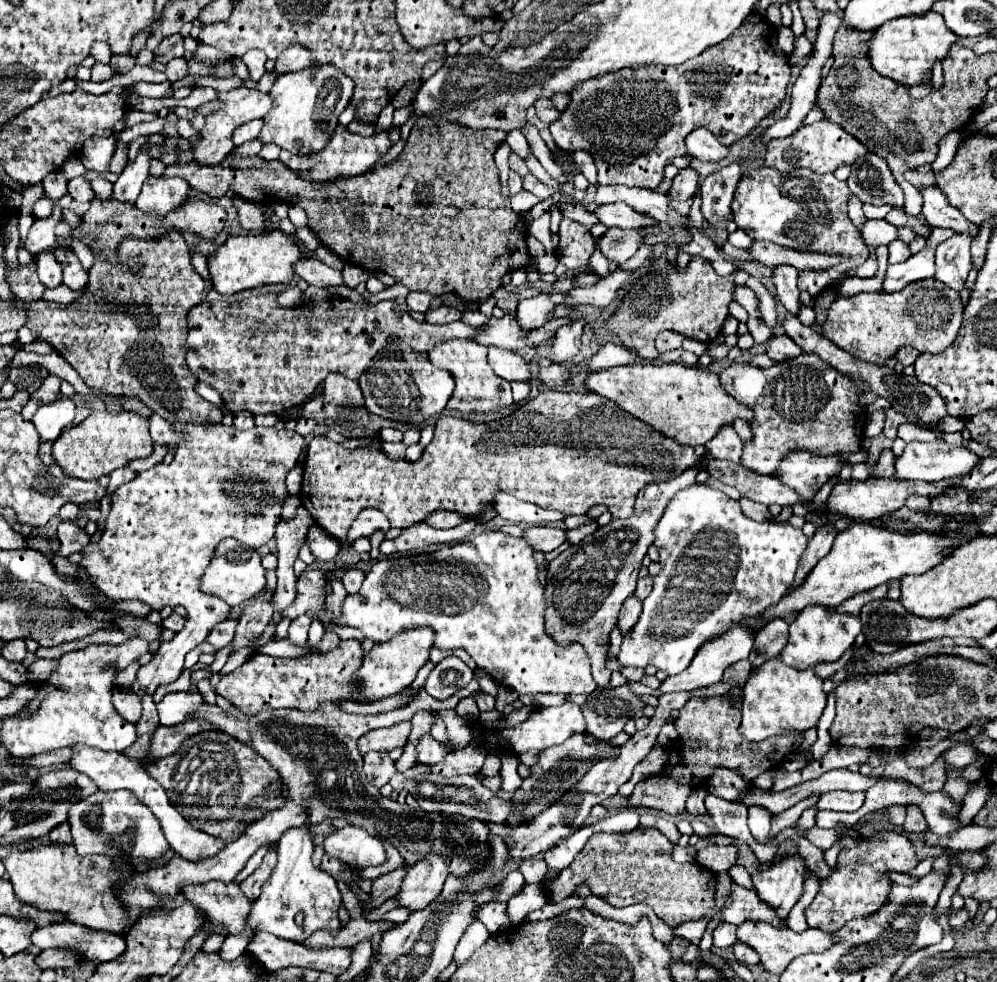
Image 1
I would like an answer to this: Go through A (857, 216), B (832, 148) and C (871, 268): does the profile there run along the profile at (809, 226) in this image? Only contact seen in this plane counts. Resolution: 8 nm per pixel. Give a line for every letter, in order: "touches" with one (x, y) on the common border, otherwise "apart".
A: touches (849, 216)
B: touches (796, 168)
C: touches (859, 265)

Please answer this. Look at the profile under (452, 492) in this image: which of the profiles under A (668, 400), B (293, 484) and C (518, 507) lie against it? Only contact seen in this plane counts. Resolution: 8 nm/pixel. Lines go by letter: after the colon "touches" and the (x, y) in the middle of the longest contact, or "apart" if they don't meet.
A: touches (644, 421)
B: touches (302, 478)
C: touches (526, 501)

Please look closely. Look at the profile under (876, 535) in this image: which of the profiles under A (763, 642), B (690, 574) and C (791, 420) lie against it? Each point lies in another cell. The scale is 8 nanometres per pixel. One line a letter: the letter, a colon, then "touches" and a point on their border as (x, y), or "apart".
A: touches (771, 620)
B: touches (776, 601)
C: apart

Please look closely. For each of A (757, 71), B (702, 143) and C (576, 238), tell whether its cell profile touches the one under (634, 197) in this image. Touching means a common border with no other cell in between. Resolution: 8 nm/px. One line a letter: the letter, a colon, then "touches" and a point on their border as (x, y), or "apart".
A: touches (628, 186)
B: apart
C: apart

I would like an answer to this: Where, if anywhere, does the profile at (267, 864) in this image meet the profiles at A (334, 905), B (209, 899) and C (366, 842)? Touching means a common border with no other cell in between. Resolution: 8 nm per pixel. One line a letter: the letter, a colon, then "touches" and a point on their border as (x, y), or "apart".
A: touches (269, 876)
B: touches (244, 893)
C: apart

